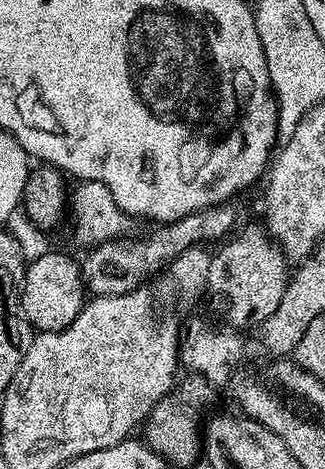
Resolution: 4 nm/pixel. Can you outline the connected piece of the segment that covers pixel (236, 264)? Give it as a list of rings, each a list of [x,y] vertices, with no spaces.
[[[260,223],[242,225],[220,245],[225,244],[220,250],[212,253],[206,282],[207,288],[213,289],[224,300],[224,309],[232,325],[244,325],[247,321],[255,322],[274,315],[278,303],[282,303],[290,276],[290,261],[265,226]]]

